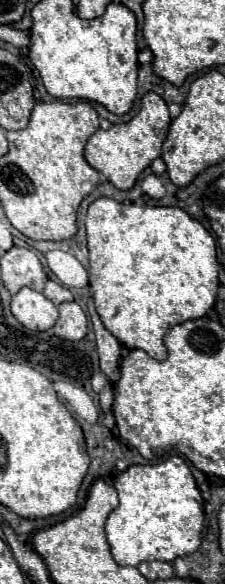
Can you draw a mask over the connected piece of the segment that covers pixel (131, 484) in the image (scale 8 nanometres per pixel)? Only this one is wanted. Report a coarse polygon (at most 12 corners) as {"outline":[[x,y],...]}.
{"outline":[[182,457],[130,465],[106,519],[118,565],[200,547],[204,509]]}

